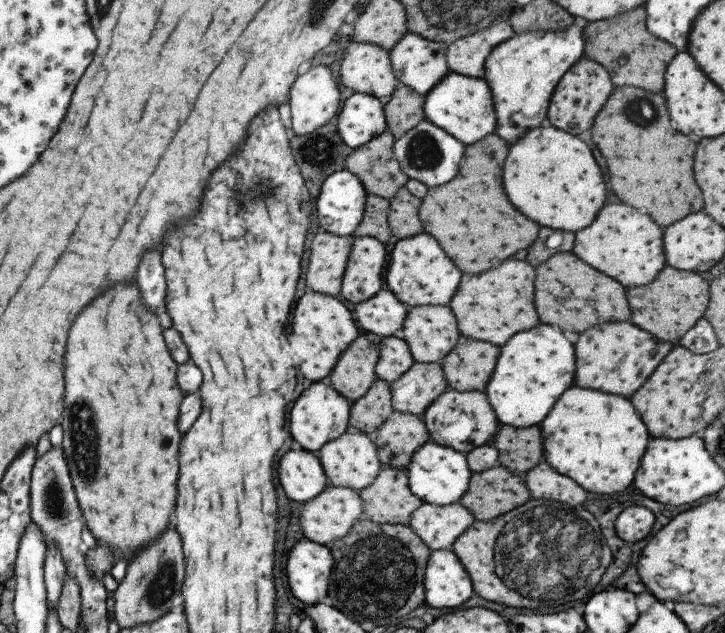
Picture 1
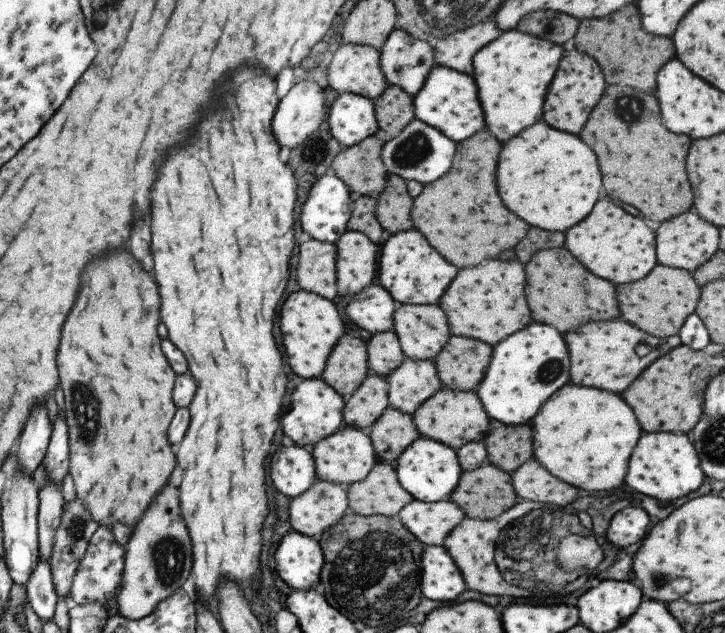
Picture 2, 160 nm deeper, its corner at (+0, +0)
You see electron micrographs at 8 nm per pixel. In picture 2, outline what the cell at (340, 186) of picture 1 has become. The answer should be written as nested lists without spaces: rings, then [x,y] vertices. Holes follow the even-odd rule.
[[[330,171],[325,173],[311,188],[309,198],[302,206],[300,214],[300,230],[307,232],[316,240],[334,244],[337,238],[349,230],[350,216],[353,214],[354,202],[351,201],[350,190],[345,182]]]

